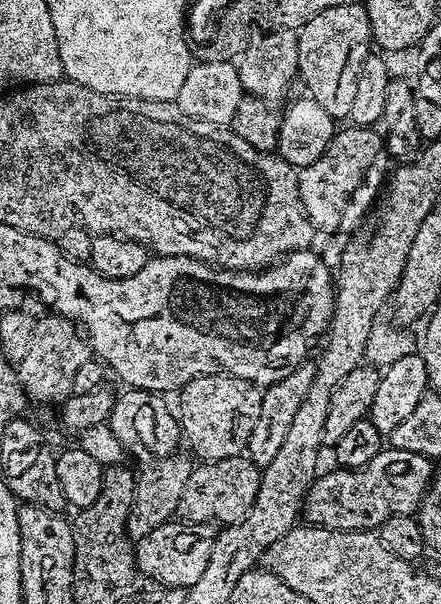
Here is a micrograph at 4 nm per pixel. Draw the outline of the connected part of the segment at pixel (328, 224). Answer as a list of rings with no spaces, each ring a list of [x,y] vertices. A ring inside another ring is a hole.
[[[344,126],[344,130],[343,127],[336,129],[320,158],[298,171],[303,211],[316,231],[323,233],[324,230],[327,234],[357,225],[366,216],[367,209],[376,205],[389,174],[383,134],[370,126]]]

